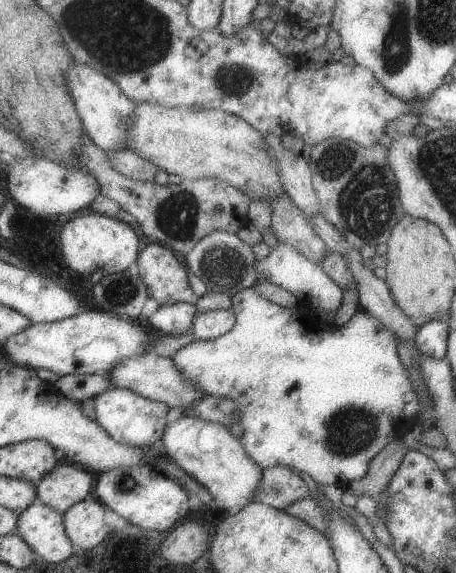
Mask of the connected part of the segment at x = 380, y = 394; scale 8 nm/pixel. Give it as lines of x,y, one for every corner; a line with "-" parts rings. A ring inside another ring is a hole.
244,289
238,291
232,297
232,305
230,309
234,311
236,317
236,325
222,337
212,339
212,341
192,341
186,347
178,349
176,353
170,355
170,359
174,361
174,365
186,375
188,383
194,383
200,391
204,391
206,395
214,395
214,397
222,397
222,399
230,399
236,403
236,411
234,411
234,419
242,425
244,435
240,437
240,443
246,451
246,455
250,455
250,459
264,469
272,469
272,467
290,467
296,469
300,473
306,473
312,477
312,481
316,481
318,485
336,485
340,489
344,489
346,483
350,481
358,481
360,477
364,477
368,473
368,465
370,461
390,443
390,441
398,441
402,439
404,433
408,433
410,427
414,427
418,423
418,413
420,413
420,399
414,391
414,385
398,357
398,341
396,335
392,335
380,321
376,321
372,315
364,313
362,309
356,309
356,313
350,317
350,321
344,327
334,327
332,331
318,331
312,323
308,323
306,319
306,311
302,307
294,307
294,309
286,309
282,307
282,303
270,303
266,299
262,299
256,291

